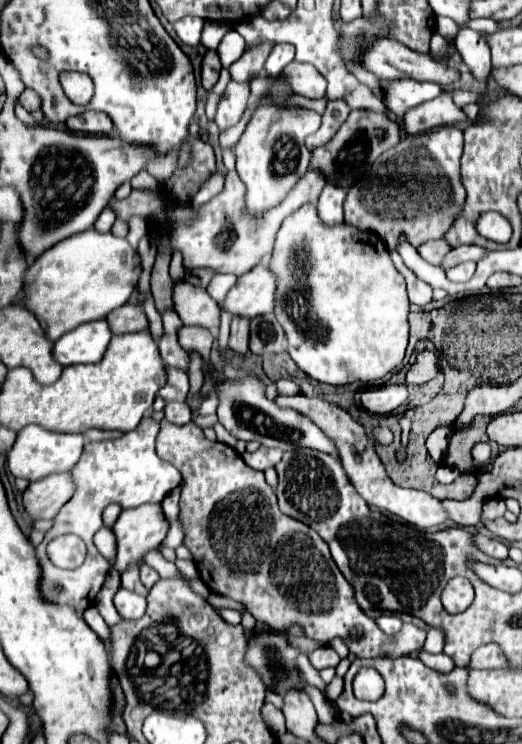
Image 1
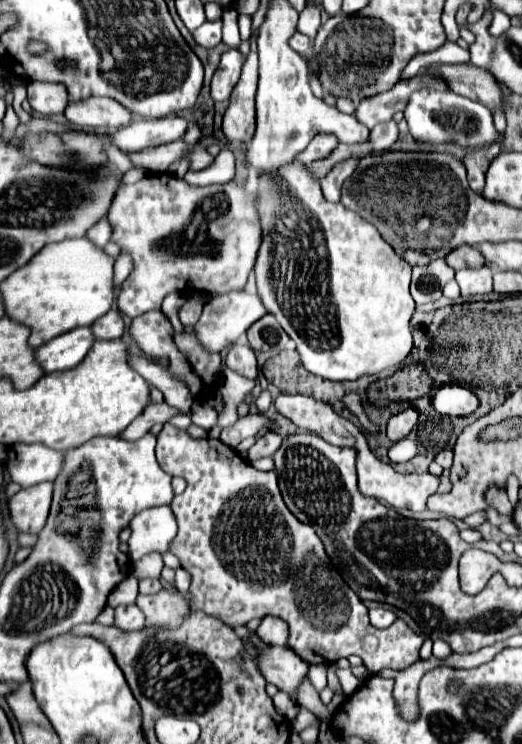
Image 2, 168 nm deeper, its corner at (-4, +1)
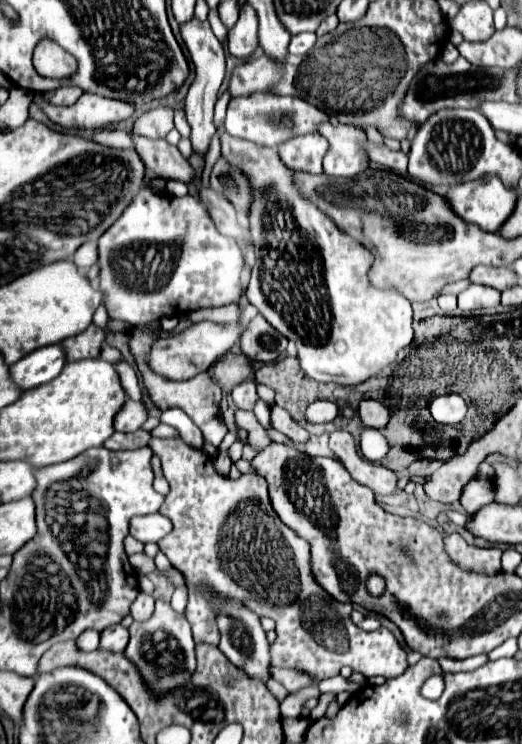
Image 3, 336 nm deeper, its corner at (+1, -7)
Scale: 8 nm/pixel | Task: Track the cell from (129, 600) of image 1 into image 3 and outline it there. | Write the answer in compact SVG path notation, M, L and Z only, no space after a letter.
M113 624L101 632L99 650L101 652L123 652L127 642L129 642L129 630L123 628L121 624Z

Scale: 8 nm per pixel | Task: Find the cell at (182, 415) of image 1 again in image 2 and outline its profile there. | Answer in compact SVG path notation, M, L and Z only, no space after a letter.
M166 402L162 404L148 404L144 408L144 412L120 434L124 440L138 440L142 438L146 432L150 432L150 428L156 424L156 422L162 422L166 424L170 418L174 416L180 416L184 412L176 412L176 408L168 406Z

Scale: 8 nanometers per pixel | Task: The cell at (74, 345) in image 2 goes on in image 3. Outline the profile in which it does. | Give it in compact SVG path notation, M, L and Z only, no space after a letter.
M53 344L49 348L37 348L35 352L31 352L31 356L23 356L23 360L9 366L11 380L17 388L31 390L57 378L65 362L65 350L59 344Z

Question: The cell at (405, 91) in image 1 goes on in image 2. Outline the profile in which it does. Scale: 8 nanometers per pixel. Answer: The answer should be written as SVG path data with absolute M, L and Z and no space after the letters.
M422 88L422 90L412 92L412 96L406 104L406 110L404 110L404 118L408 122L410 134L422 142L454 140L462 148L474 150L474 148L490 146L490 144L500 140L500 134L492 122L492 112L484 104L470 100L470 98L464 98L452 90Z

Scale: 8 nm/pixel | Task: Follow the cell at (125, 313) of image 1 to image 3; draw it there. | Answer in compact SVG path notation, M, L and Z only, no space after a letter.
M91 324L79 336L71 336L63 340L63 348L67 348L67 362L85 360L85 358L99 358L101 344L105 340L105 330Z

